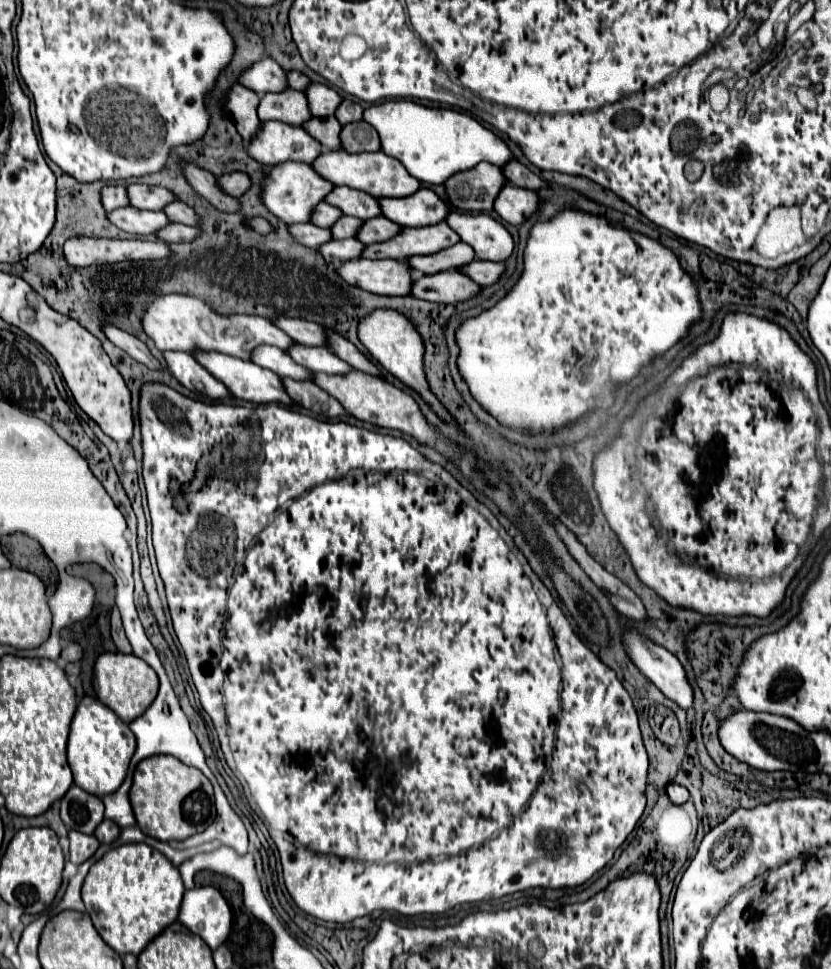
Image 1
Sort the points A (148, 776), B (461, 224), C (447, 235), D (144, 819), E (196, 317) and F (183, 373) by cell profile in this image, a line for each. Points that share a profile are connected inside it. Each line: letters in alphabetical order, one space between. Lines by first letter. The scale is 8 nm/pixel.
A D
B
C
E
F

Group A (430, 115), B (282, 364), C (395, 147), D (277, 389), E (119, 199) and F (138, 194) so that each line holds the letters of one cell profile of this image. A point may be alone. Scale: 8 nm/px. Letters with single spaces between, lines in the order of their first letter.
A C
B
D
E
F

